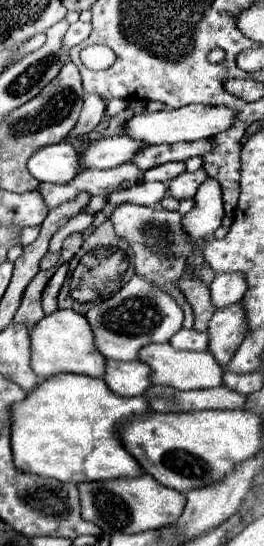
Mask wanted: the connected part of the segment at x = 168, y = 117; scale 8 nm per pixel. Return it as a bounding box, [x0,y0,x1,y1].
[126,104,236,144]

